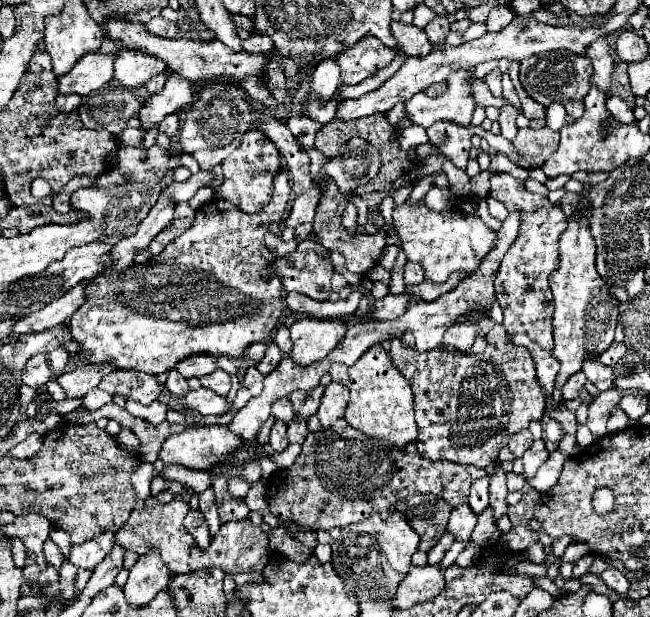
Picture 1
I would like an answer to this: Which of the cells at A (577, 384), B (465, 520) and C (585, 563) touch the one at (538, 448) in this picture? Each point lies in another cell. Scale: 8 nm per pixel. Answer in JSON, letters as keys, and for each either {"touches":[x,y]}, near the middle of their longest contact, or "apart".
{"A":"apart","B":"apart","C":"apart"}

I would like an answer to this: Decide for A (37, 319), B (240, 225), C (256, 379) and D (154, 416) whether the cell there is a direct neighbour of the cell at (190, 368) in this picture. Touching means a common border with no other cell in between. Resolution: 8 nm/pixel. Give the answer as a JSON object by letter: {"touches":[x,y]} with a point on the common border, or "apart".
{"A":"apart","B":{"touches":[193,355]},"C":"apart","D":"apart"}

